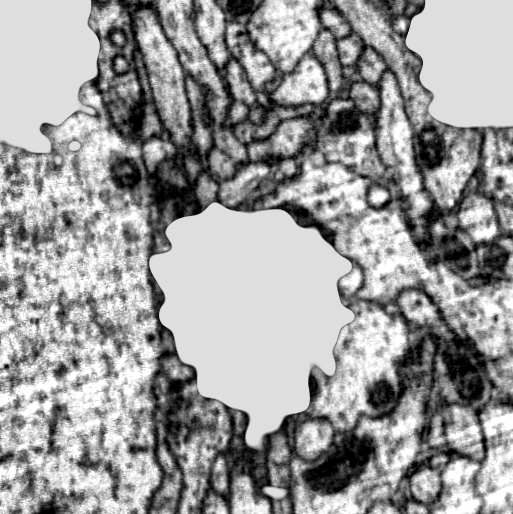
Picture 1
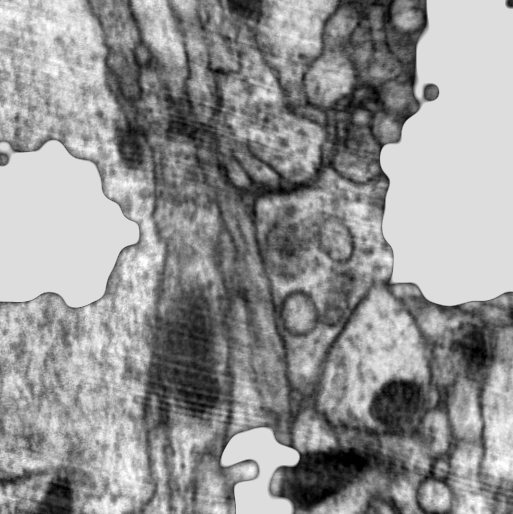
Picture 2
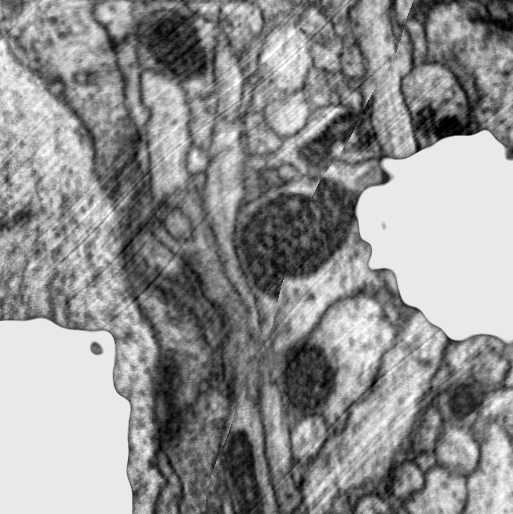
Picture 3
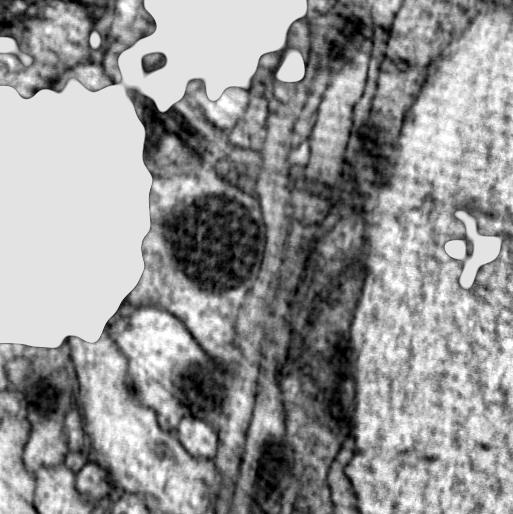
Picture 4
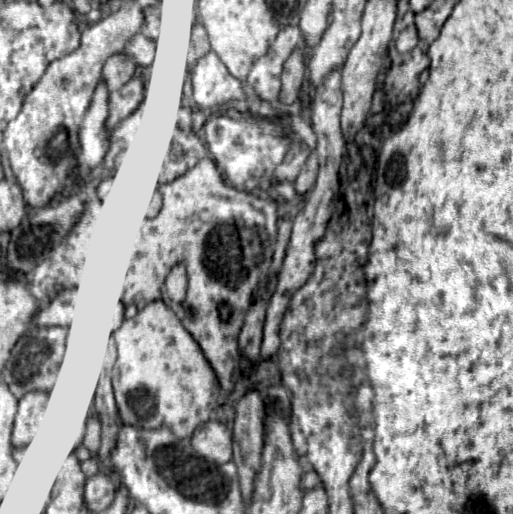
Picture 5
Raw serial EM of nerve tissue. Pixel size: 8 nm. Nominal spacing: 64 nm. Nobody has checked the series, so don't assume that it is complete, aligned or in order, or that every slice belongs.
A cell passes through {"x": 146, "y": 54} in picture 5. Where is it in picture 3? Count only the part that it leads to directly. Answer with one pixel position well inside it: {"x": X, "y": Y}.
{"x": 325, "y": 51}

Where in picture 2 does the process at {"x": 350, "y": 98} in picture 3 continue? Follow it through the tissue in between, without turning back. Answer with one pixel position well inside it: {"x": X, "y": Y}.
{"x": 390, "y": 127}

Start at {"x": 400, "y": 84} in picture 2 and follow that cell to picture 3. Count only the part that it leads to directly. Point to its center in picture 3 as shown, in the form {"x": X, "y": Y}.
{"x": 351, "y": 59}

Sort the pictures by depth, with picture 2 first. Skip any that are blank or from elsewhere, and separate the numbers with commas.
2, 5, 1, 4, 3

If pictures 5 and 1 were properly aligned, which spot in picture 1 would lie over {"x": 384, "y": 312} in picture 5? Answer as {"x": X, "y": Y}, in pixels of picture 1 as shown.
{"x": 141, "y": 308}

